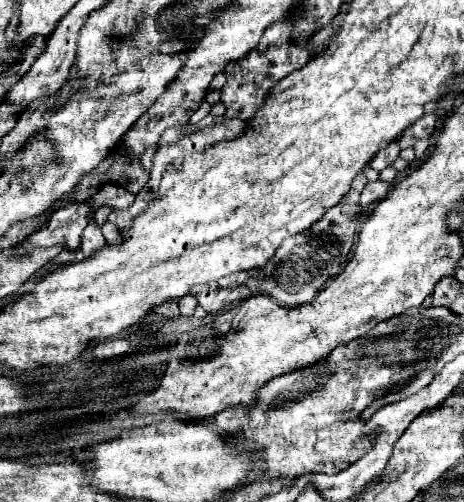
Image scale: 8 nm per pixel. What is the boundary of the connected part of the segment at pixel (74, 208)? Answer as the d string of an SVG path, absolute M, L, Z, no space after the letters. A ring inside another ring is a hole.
M68 202L58 212L52 214L48 226L34 236L30 236L30 242L36 246L52 246L62 244L66 240L66 248L76 250L80 246L82 230L88 226L92 206L88 202Z

